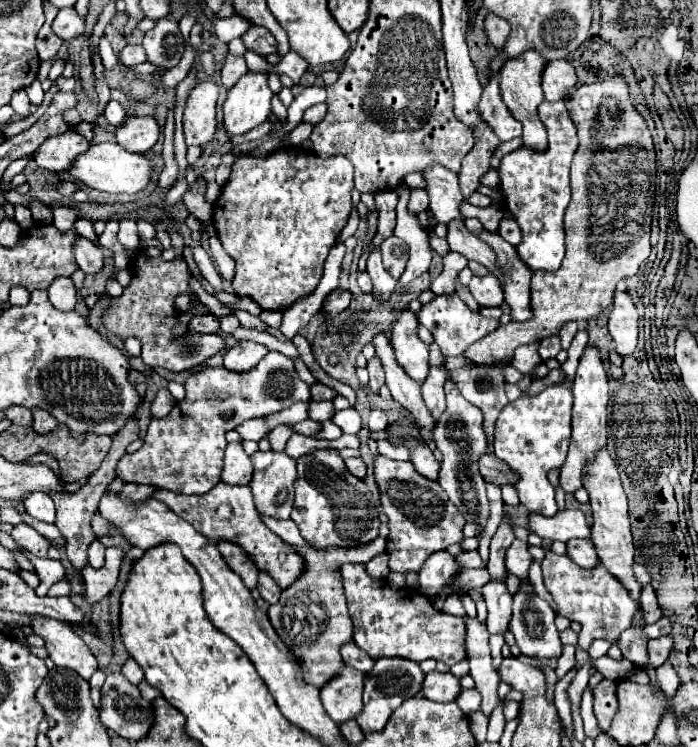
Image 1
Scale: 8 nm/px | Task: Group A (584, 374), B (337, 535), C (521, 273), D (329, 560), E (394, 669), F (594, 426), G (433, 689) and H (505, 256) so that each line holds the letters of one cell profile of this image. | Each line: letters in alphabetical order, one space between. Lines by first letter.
A F
B
C H
D
E
G

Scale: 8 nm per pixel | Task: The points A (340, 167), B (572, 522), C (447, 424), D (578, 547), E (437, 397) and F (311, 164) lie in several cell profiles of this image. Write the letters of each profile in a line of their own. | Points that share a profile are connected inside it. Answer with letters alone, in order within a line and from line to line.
A F
B
C
D
E

